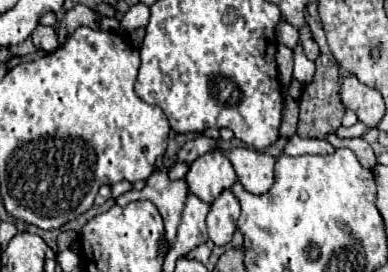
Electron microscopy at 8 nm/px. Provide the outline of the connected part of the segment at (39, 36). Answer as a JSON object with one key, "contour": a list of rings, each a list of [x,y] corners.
{"contour":[[[39,24],[39,26],[33,30],[31,40],[33,40],[35,46],[39,46],[41,50],[47,50],[47,52],[53,52],[53,50],[59,48],[57,36],[55,36],[55,32],[53,32],[51,26],[43,26],[43,24]]]}

